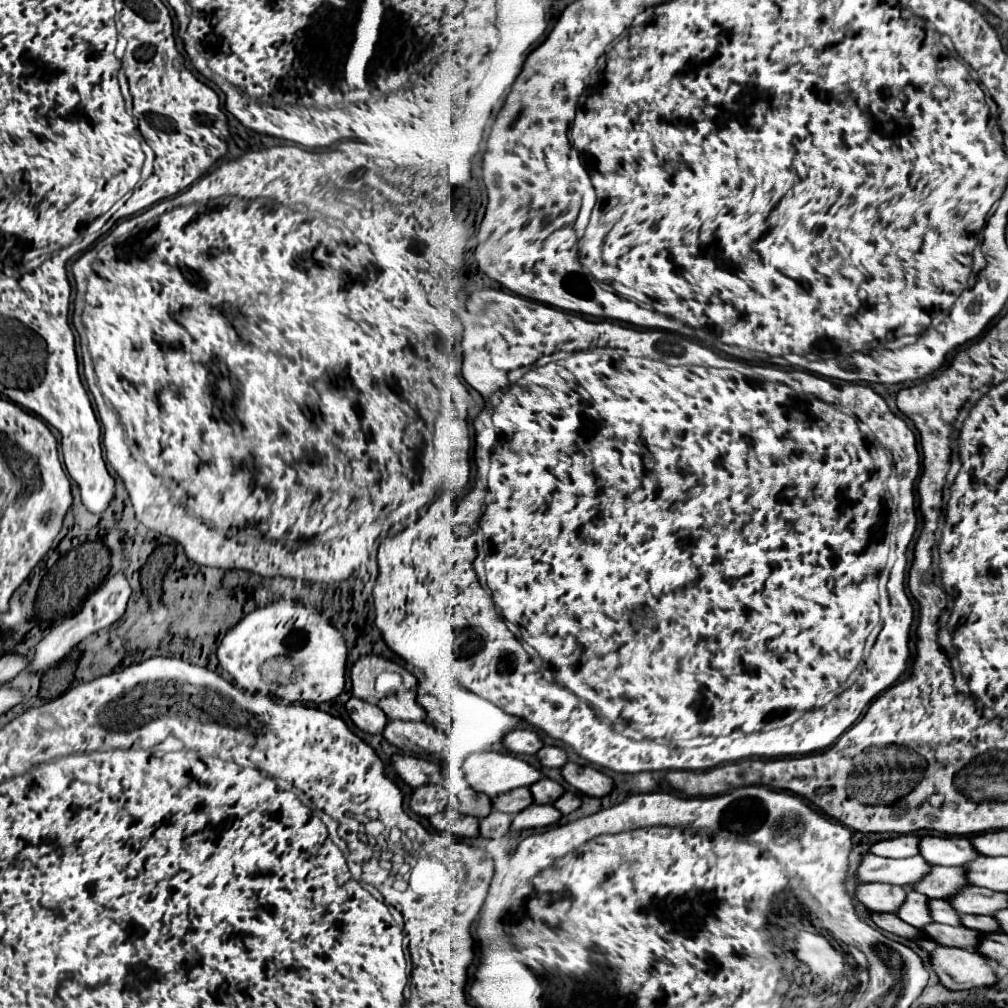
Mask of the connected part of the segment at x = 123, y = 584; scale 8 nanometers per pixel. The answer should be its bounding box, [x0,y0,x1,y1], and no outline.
[29,571,131,673]

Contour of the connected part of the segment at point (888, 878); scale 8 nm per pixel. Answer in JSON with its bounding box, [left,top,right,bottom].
[859,855,931,889]

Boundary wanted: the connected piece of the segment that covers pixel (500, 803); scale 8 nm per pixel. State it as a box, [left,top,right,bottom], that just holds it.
[493,787,533,815]

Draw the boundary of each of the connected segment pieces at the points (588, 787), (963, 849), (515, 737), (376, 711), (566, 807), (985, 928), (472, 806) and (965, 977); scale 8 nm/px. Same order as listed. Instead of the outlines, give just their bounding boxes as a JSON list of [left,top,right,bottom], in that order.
[[561,763,615,797],[921,837,981,867],[503,729,543,755],[347,697,389,735],[553,791,581,815],[961,915,1001,933],[461,789,491,819],[931,947,999,991]]

